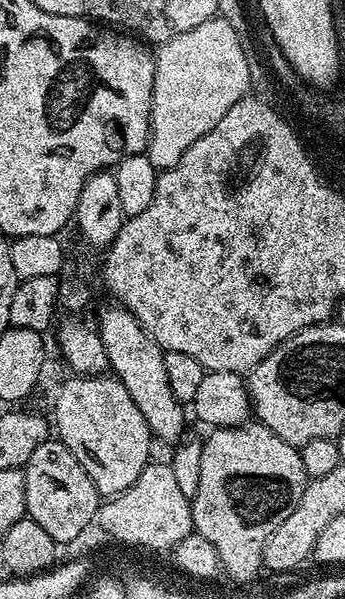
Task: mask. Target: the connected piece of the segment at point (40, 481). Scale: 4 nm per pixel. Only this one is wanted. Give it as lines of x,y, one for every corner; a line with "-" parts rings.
48,438
47,442
37,445
33,457
29,457
23,471
25,477
25,501
27,502
27,515
57,545
66,545
90,523
96,522
101,506
101,496
93,485
89,473
81,469
81,461
69,453
65,444
58,438

